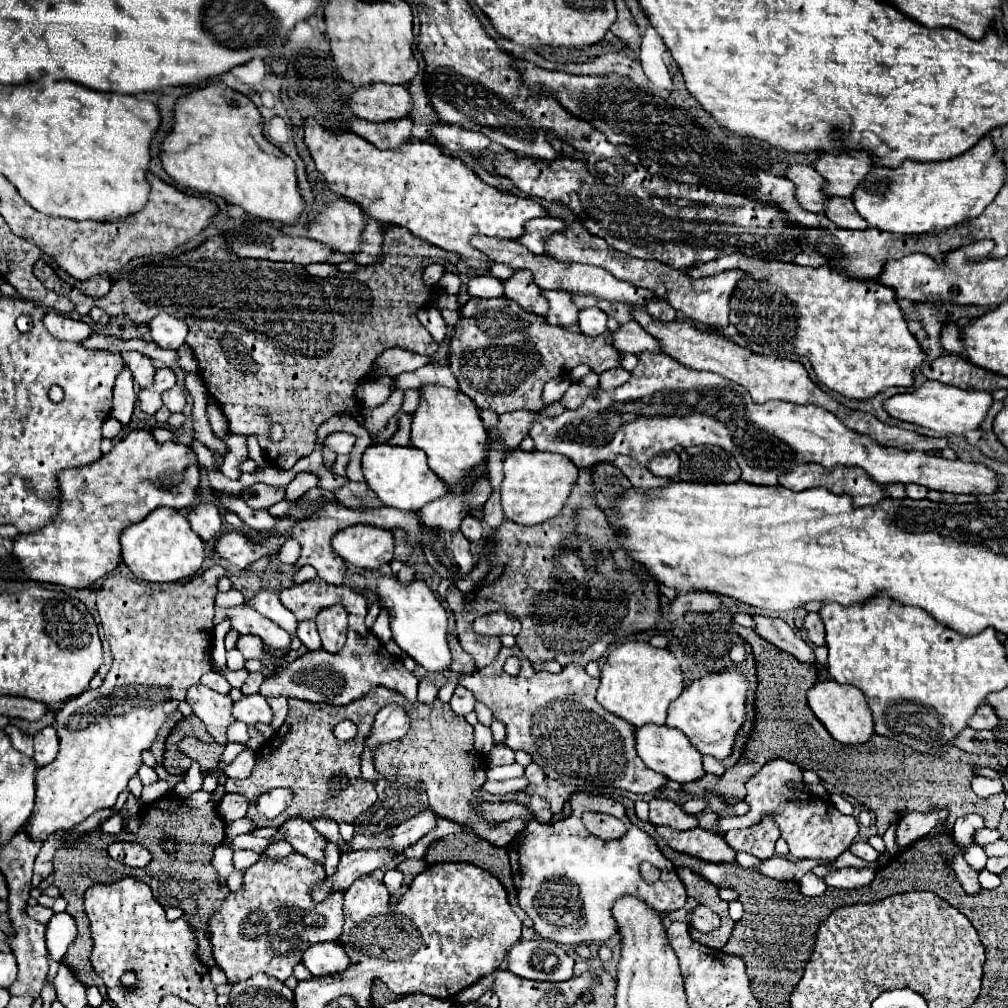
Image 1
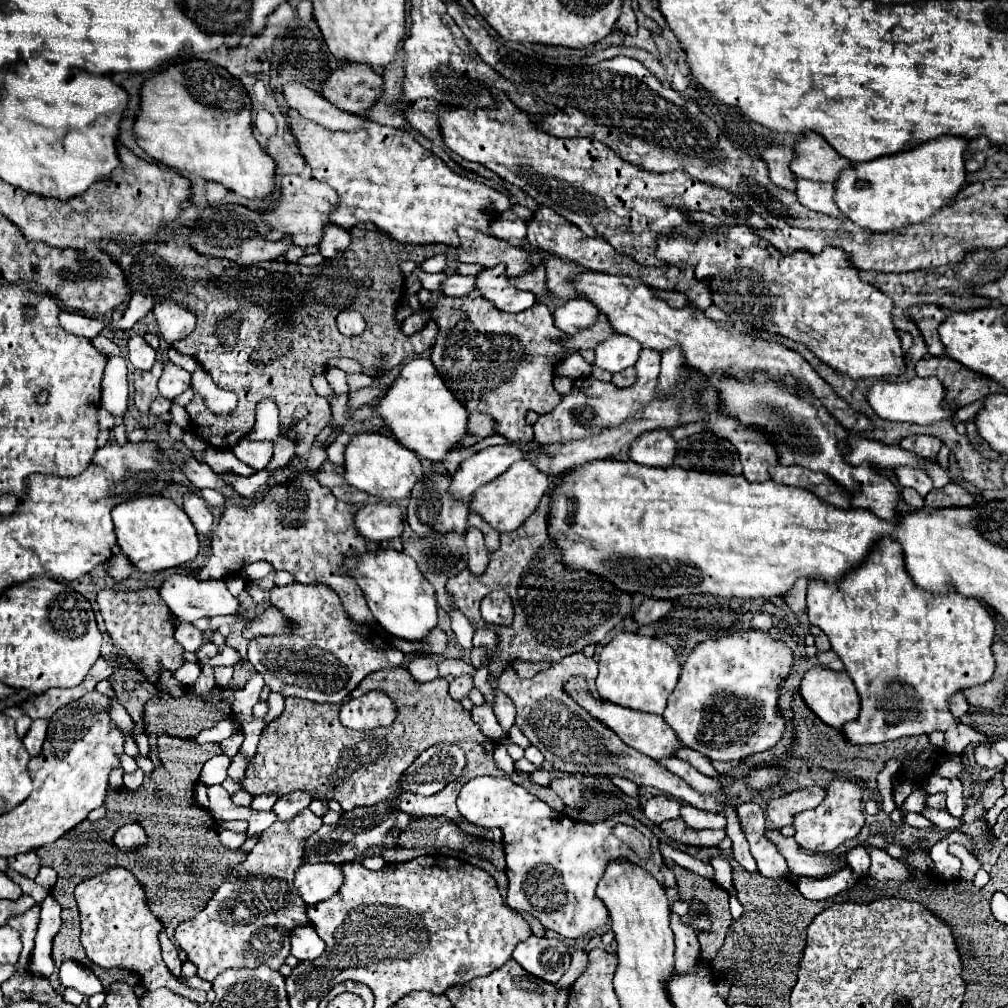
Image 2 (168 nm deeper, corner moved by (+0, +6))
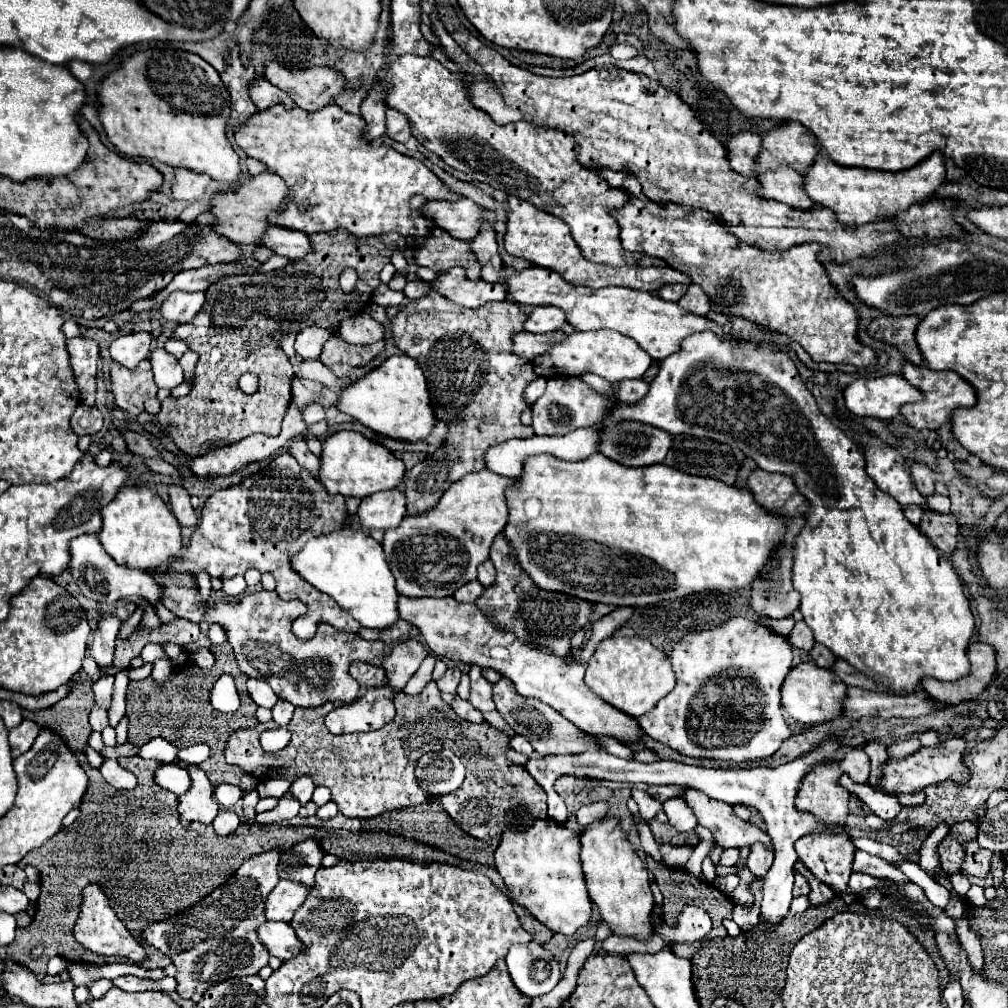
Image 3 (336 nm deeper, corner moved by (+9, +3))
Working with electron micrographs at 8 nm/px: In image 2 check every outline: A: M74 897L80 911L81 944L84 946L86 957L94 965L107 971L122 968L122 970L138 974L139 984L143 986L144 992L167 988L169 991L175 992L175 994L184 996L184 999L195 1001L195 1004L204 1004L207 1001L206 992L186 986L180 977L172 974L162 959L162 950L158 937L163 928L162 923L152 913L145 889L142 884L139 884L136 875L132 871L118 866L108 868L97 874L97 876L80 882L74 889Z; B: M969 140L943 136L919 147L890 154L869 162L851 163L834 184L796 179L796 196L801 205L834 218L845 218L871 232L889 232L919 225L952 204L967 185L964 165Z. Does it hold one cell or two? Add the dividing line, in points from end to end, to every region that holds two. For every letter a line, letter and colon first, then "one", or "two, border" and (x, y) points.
A: one
B: two, border (833, 184), (833, 199), (844, 217)

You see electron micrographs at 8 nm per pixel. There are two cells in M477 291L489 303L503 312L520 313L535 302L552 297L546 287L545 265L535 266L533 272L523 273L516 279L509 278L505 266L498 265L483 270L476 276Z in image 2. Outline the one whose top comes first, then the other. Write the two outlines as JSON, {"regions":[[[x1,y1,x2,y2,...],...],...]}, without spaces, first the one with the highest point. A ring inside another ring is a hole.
{"regions":[[[503,265,486,267,476,276,475,286,489,303,495,304,503,312,520,313,538,301,533,292,516,288]],[[545,265,535,266,533,272,523,273,522,276,517,276,513,279,513,284,519,290,527,290,533,292,537,299,544,300,545,298,552,297,546,287,546,270]]]}

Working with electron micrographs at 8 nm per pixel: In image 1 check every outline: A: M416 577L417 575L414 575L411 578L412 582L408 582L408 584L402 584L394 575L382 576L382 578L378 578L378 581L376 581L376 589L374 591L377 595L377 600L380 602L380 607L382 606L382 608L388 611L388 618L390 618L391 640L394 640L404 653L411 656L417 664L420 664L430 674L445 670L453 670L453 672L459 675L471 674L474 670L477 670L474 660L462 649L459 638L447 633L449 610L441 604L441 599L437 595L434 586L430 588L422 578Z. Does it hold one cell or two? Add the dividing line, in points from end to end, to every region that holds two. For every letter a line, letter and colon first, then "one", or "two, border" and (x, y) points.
A: two, border (447, 633), (446, 641), (451, 655), (449, 669)

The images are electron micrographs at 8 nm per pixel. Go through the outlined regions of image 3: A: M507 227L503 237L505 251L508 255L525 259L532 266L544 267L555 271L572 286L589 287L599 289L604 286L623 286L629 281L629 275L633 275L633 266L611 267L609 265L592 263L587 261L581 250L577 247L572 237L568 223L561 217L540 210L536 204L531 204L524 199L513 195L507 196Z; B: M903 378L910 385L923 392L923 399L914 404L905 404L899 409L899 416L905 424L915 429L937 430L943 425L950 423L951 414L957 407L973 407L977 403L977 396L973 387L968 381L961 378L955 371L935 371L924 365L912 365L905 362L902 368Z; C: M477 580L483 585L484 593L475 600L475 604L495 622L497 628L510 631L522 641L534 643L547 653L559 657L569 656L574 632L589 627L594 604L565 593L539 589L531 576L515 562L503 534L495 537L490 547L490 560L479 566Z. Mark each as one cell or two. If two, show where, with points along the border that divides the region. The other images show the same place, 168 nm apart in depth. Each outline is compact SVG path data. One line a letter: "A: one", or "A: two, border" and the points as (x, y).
A: one
B: one
C: two, border (489, 560), (494, 566), (495, 579), (493, 584), (484, 588)

